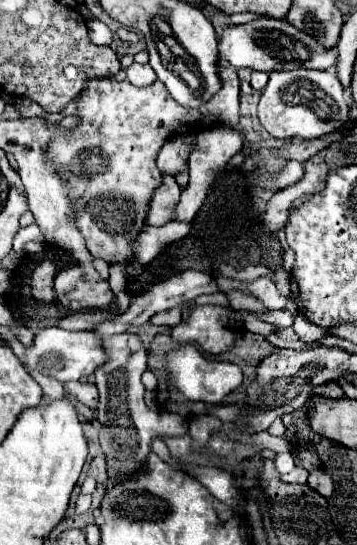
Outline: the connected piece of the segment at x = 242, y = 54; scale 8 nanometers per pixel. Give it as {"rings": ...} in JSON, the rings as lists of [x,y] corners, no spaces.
{"rings":[[[262,18],[240,26],[230,26],[222,38],[218,40],[220,58],[228,60],[236,70],[250,68],[258,72],[272,70],[298,70],[298,68],[314,68],[314,70],[330,70],[336,64],[336,48],[324,48],[316,38],[296,30],[292,24],[282,22],[278,18]]]}

